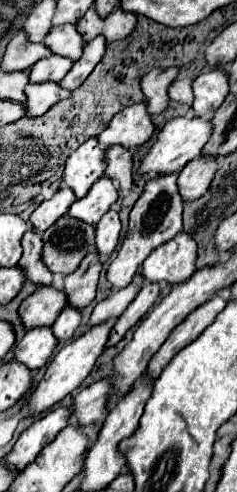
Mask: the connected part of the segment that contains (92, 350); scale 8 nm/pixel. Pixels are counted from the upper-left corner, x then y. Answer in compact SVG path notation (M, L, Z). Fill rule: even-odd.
M103 323L101 327L91 327L85 335L73 339L69 345L65 345L49 363L43 379L37 383L37 387L31 391L31 395L25 399L25 409L29 415L37 415L47 411L49 407L53 407L55 403L59 403L65 395L69 395L73 389L77 389L81 385L81 381L91 373L97 357L103 353L105 343L109 339L109 331L111 331L113 323Z

